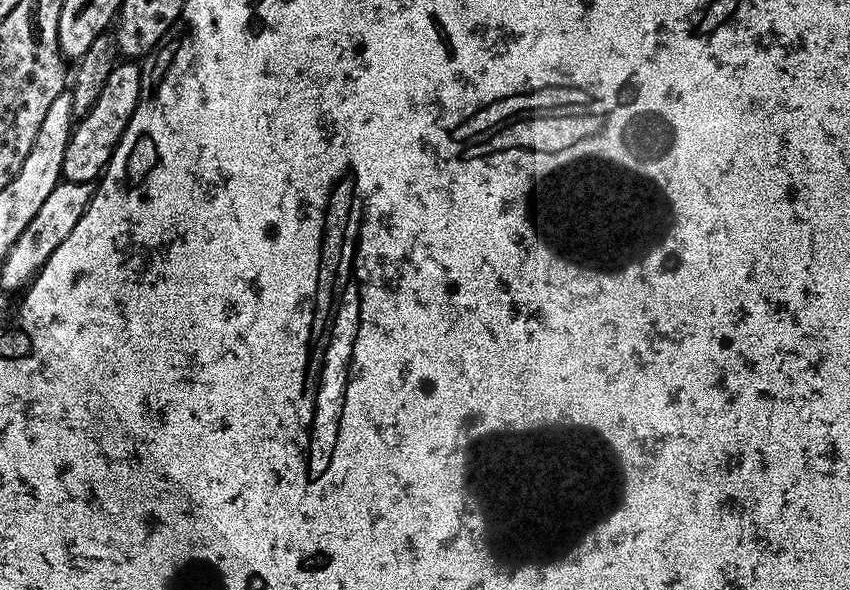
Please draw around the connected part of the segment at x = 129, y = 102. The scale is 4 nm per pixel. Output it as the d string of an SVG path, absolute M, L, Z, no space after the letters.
M117 62L113 65L106 86L102 86L102 94L98 94L98 102L94 102L88 113L75 121L72 137L66 146L66 158L62 158L64 180L83 184L99 181L138 106L143 77L139 63Z

